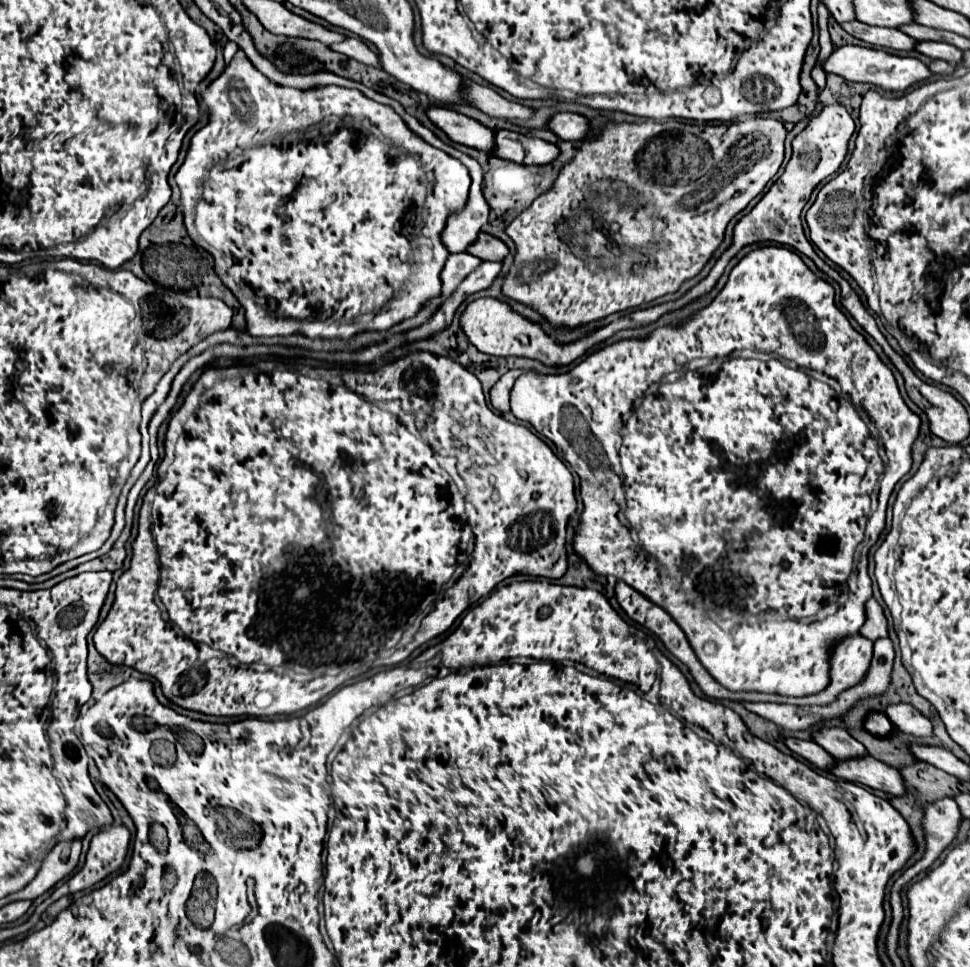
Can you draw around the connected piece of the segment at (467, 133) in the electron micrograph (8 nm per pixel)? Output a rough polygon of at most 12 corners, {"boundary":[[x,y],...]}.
{"boundary":[[444,106],[426,116],[450,142],[490,152],[494,130]]}

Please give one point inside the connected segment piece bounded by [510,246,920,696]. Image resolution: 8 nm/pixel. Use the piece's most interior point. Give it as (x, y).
(768, 558)

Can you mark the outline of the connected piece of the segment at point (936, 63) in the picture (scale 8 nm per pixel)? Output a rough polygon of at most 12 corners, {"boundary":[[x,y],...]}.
{"boundary":[[932,60],[928,66],[934,74],[950,76],[954,66],[944,60]]}

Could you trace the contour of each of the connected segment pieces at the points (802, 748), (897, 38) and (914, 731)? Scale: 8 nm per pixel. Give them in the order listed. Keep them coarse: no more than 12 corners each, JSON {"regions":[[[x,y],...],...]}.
{"regions":[[[784,738],[810,764],[826,770],[834,758],[816,742]],[[840,24],[854,38],[892,50],[914,50],[914,38],[898,28]],[[890,704],[886,716],[902,732],[932,736],[930,720],[910,704]]]}

